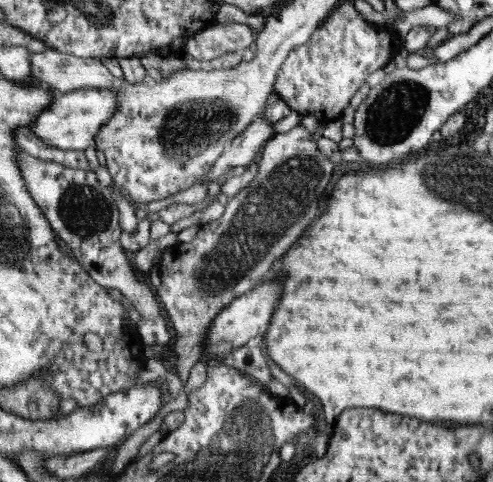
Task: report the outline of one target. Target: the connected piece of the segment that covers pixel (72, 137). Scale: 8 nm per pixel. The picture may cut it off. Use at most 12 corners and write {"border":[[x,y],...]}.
{"border":[[108,88],[57,95],[30,131],[46,146],[84,151],[114,115]]}

